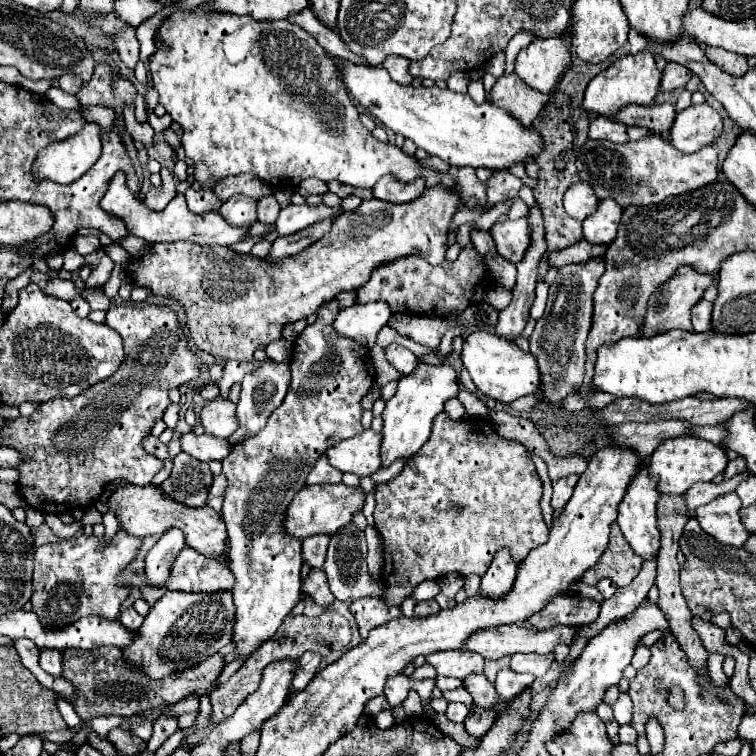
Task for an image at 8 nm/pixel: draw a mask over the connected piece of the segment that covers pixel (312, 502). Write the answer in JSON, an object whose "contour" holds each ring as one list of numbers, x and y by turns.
{"contour":[[322,484,322,486,304,486,290,508,286,508,284,528,288,536,298,536,304,540,314,534,334,534,338,528,346,526,352,520,352,514,364,506,364,492,362,488,348,488,344,484]]}

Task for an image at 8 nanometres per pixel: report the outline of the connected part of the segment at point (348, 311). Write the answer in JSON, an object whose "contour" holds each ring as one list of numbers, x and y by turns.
{"contour":[[384,302,358,304,342,308,334,320,334,330,338,336,346,336,358,344,372,348,376,344,376,334,390,320,392,312]]}

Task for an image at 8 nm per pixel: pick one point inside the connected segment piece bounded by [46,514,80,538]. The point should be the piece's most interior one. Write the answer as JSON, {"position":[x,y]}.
{"position":[54,522]}

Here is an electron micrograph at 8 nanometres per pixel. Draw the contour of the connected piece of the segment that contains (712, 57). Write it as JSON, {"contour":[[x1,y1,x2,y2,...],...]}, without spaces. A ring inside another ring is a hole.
{"contour":[[706,48,706,56,710,62,720,66,724,72,732,76,744,76,748,70,746,56,738,56,734,52,726,52,724,48]]}

